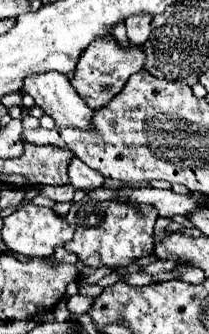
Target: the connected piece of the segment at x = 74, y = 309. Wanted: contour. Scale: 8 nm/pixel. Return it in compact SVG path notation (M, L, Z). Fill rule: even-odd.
M76 296L76 298L70 298L68 300L68 310L72 312L72 314L84 314L84 312L88 312L88 308L90 308L90 304L92 304L94 300L92 298L84 298L84 296Z

